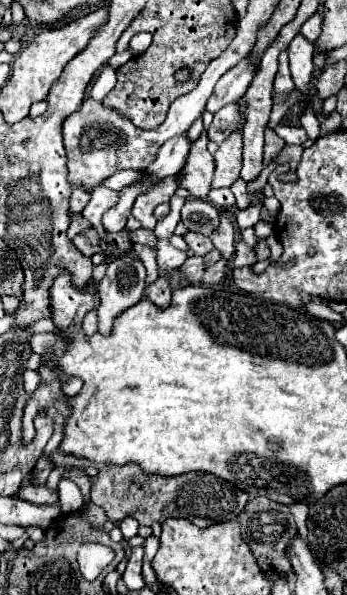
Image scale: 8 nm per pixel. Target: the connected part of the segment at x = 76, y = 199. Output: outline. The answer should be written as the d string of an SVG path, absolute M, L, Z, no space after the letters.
M82 187L74 189L72 197L70 197L70 215L80 215L84 211L84 205L88 203L88 197L90 197L90 193L84 191Z

